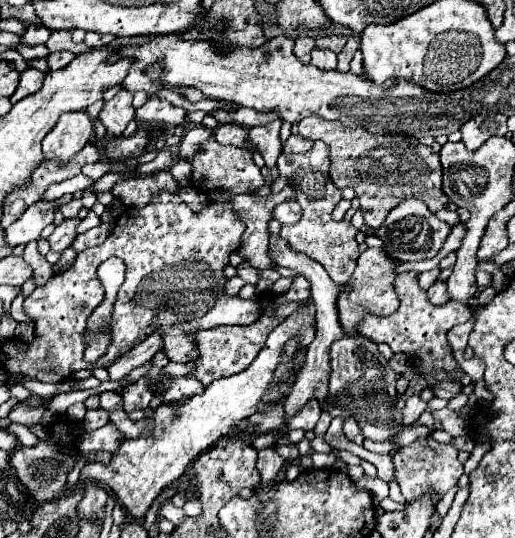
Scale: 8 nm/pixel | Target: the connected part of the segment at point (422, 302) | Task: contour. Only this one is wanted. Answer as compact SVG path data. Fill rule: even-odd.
M407 271L407 273L399 273L395 277L395 291L399 295L399 309L393 315L387 317L377 317L377 315L363 315L361 323L359 323L359 335L371 339L373 343L387 343L391 347L393 353L405 353L413 359L413 363L427 371L445 371L449 375L449 379L457 379L461 381L461 367L457 365L453 351L447 343L447 331L459 323L465 323L471 319L471 307L459 301L449 301L445 305L431 305L427 301L427 293L419 287L419 273L415 271Z

